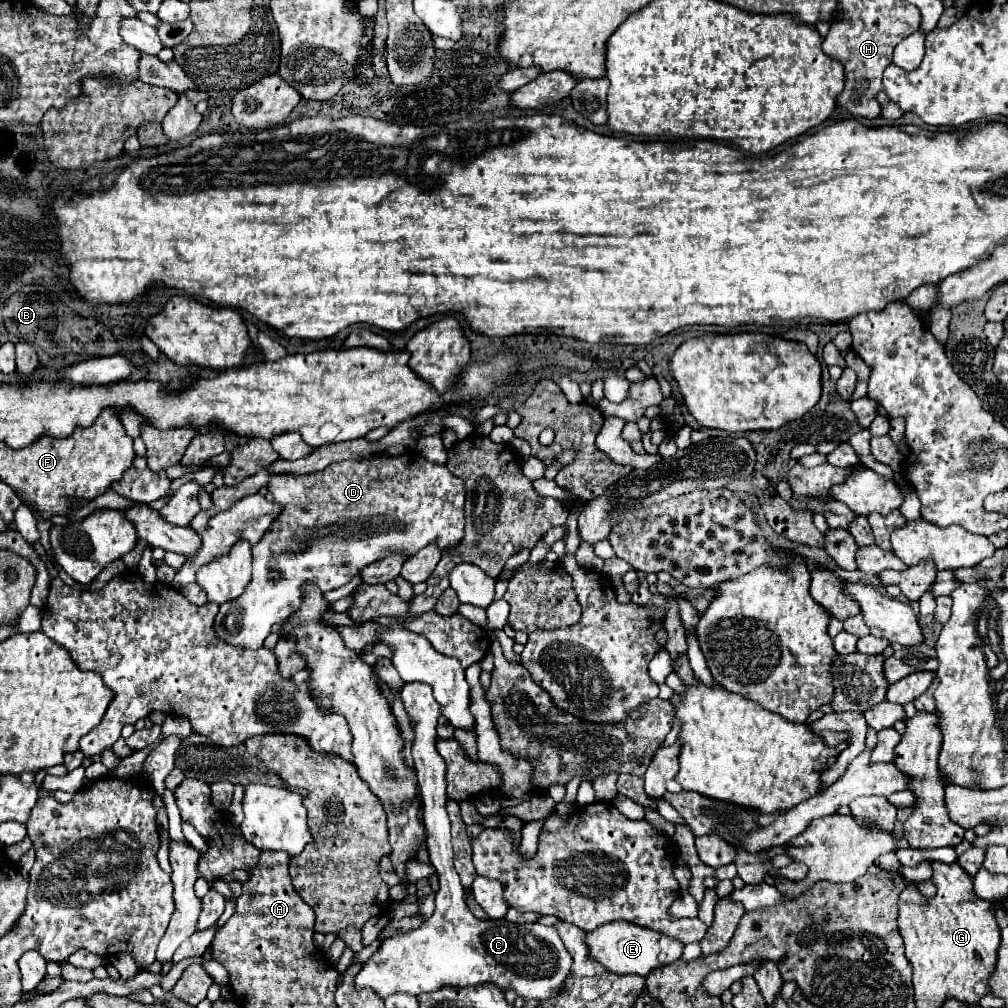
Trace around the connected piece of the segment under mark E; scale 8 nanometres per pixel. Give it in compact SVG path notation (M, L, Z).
M625 920L609 922L609 924L603 924L603 926L587 932L585 944L589 948L589 958L603 964L609 972L639 974L639 976L647 976L655 968L659 968L663 964L667 966L667 964L679 960L681 952L683 952L683 944L679 940L669 938L661 932L653 932L649 928L641 928L641 926L637 926L633 922L625 922Z

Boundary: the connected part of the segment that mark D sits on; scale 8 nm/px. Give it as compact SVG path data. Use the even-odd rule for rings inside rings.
M403 452L401 456L373 456L373 458L365 458L365 460L345 460L345 462L337 462L337 464L329 464L325 470L321 472L311 472L311 474L269 474L269 484L267 484L269 492L273 494L275 502L281 506L281 514L277 516L275 524L265 532L265 536L261 538L259 544L253 546L253 578L249 582L249 588L245 588L245 594L239 596L237 600L229 602L229 604L221 604L217 616L215 616L215 634L217 638L221 638L223 642L231 644L231 646L241 646L241 648L249 648L249 650L259 650L263 646L263 640L269 636L271 626L277 624L279 620L287 618L297 604L301 604L301 584L305 580L317 584L323 592L339 588L347 582L351 582L351 578L363 570L365 566L373 564L375 560L381 560L385 556L389 556L391 552L395 552L397 548L405 550L409 556L415 554L419 548L435 542L441 550L443 548L451 548L455 546L461 536L463 536L463 504L465 504L465 488L461 484L461 480L457 480L457 476L453 476L447 466L439 466L433 464L429 460L425 460L423 456L419 456L417 452Z

